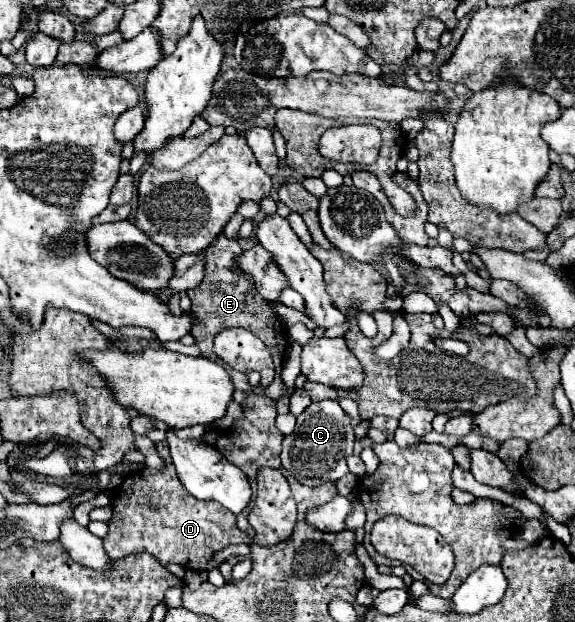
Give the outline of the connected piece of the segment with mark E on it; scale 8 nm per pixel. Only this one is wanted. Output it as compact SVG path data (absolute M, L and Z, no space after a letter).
M218 235L212 241L212 247L206 249L206 275L204 275L204 283L200 283L200 287L188 291L188 297L192 299L192 317L194 317L194 325L192 325L192 337L196 339L196 345L200 347L200 353L210 359L220 363L218 355L214 355L212 351L212 339L220 333L220 329L226 327L244 327L248 331L252 331L256 337L260 337L266 347L272 353L274 359L274 367L276 367L276 377L274 381L264 387L264 393L270 399L278 399L282 395L288 395L288 389L284 387L282 379L280 379L280 371L282 371L282 363L288 351L288 335L286 335L286 327L282 323L282 319L278 317L278 313L274 311L274 307L258 293L252 289L252 281L240 273L236 269L236 259L238 255L242 255L242 247L234 241L228 239L226 235Z

